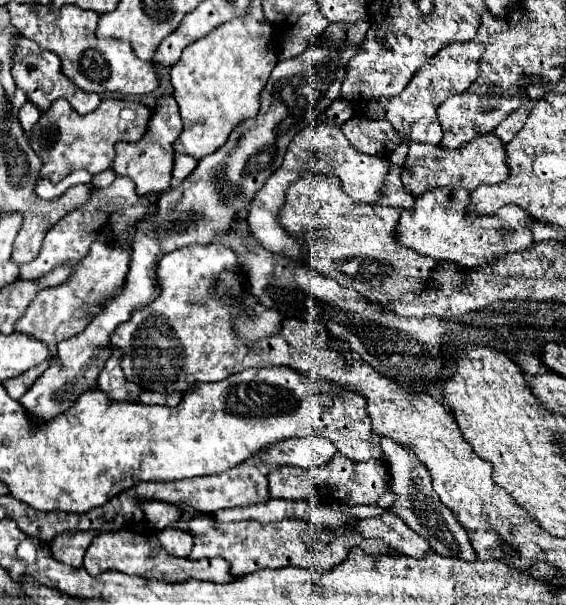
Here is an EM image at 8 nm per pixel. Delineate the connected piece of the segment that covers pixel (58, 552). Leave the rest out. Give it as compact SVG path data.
M63 533L61 537L49 541L49 547L53 557L57 557L57 561L73 567L81 567L83 555L95 535L97 533Z

